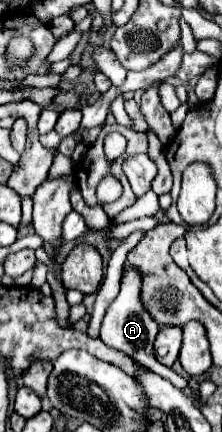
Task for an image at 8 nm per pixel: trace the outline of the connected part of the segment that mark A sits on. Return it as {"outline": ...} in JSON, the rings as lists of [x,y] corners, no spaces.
{"outline":[[[128,271],[124,277],[122,277],[122,283],[120,283],[120,293],[118,297],[110,303],[106,315],[104,315],[104,321],[100,325],[100,339],[112,347],[112,349],[118,349],[122,353],[126,353],[128,357],[132,357],[136,363],[144,365],[146,369],[150,369],[152,373],[158,373],[160,377],[168,379],[172,385],[176,385],[178,389],[182,387],[188,387],[188,381],[180,375],[176,375],[170,367],[162,365],[156,361],[154,357],[154,351],[152,351],[152,345],[154,345],[154,339],[160,331],[160,327],[156,325],[156,321],[144,311],[142,303],[140,303],[140,285],[142,285],[142,277],[138,271]]]}

